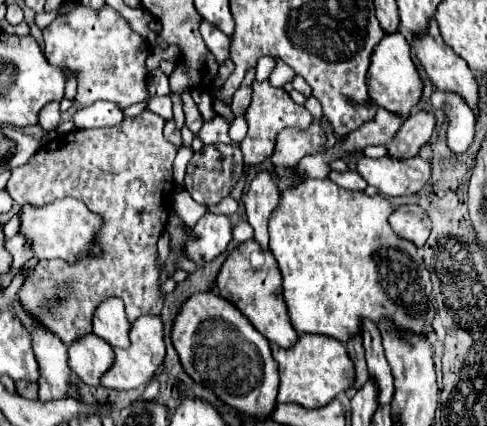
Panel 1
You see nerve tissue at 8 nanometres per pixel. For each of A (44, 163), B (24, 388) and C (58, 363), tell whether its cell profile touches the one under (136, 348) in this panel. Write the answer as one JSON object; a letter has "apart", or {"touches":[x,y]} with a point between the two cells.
{"A":{"touches":[145,314]},"B":"apart","C":"apart"}

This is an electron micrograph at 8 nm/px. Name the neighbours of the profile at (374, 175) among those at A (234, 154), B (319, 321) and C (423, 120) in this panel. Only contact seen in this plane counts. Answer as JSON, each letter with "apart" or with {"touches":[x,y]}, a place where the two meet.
{"A":"apart","B":{"touches":[383,195]},"C":{"touches":[401,159]}}

